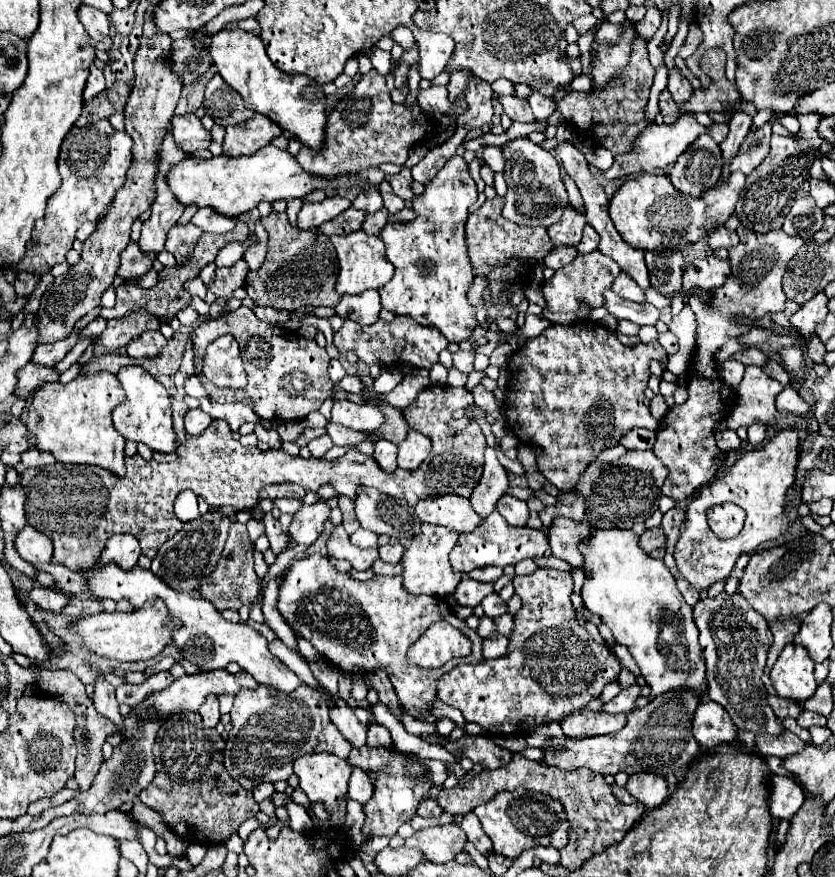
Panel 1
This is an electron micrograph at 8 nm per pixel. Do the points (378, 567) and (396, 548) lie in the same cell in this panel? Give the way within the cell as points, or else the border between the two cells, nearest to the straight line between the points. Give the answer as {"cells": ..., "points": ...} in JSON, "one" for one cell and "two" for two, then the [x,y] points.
{"cells":"two","points":[[379,558],[383,562],[391,564],[398,564],[400,562]]}

